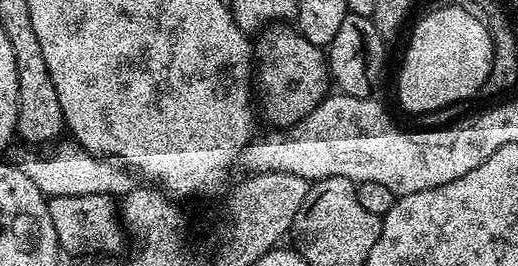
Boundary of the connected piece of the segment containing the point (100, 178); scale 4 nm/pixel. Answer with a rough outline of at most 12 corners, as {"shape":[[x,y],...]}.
{"shape":[[55,143],[20,167],[43,196],[104,194],[136,187],[125,167]]}

